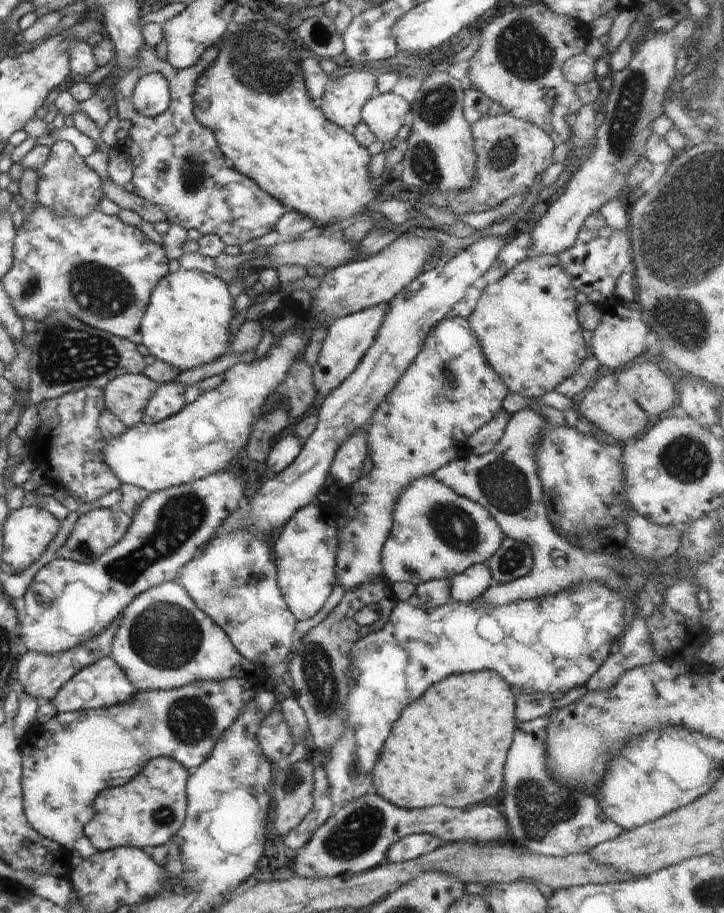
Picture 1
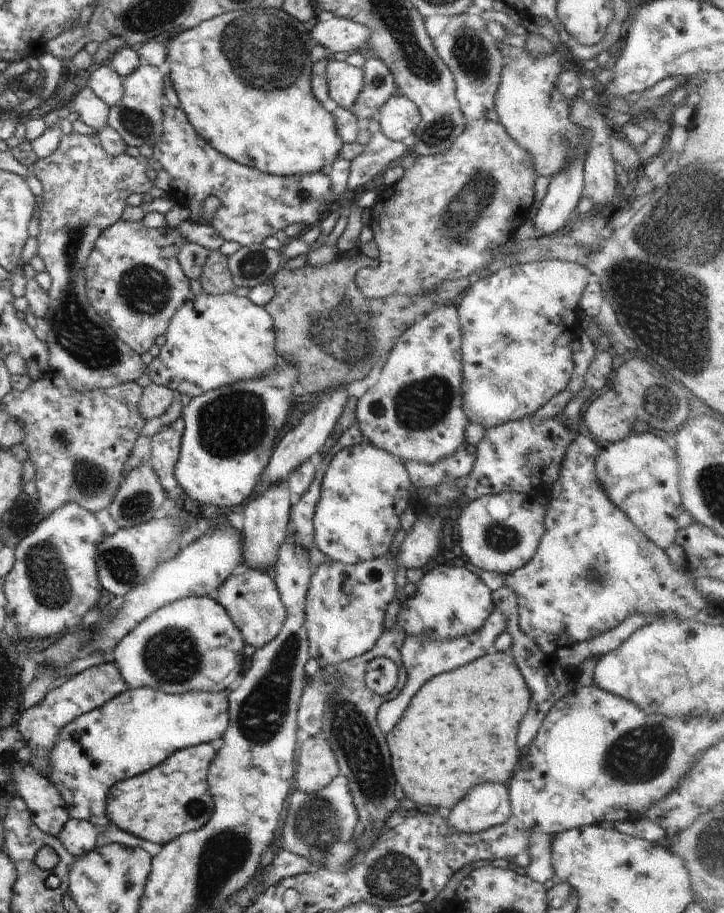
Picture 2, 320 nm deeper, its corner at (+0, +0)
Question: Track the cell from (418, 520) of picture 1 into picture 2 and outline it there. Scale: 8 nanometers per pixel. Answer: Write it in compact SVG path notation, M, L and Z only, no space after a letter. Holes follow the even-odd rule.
M528 494L484 495L464 506L452 526L456 530L452 539L458 541L460 534L464 558L468 558L464 561L470 561L482 570L507 575L521 569L536 554L542 535L547 531L544 526L546 516L547 510L536 498L528 498Z

